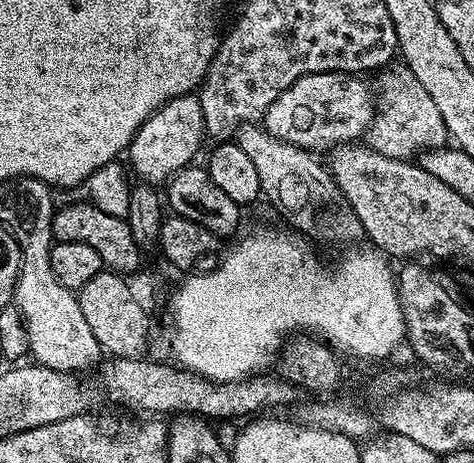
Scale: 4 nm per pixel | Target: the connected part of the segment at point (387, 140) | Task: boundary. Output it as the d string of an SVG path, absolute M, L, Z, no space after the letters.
M392 65L385 68L379 77L376 114L364 134L365 144L379 154L400 160L415 158L416 153L418 155L443 148L447 144L448 136L441 112L422 83L414 78L414 73L405 65Z

